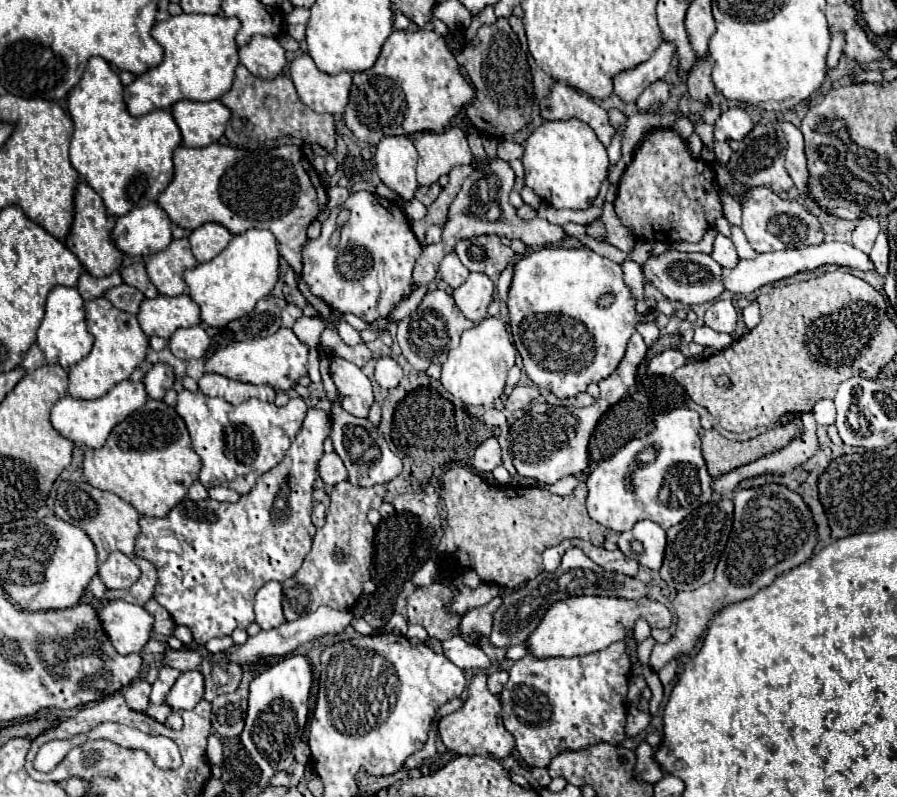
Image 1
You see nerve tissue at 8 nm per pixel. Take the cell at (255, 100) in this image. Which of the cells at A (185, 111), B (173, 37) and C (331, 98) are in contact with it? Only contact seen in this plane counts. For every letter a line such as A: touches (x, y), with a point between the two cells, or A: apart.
A: touches (231, 114)
B: touches (232, 82)
C: touches (302, 101)

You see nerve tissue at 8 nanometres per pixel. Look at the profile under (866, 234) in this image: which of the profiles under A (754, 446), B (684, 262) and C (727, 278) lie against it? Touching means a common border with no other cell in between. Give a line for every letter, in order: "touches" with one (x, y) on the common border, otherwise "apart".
A: apart
B: apart
C: touches (858, 248)

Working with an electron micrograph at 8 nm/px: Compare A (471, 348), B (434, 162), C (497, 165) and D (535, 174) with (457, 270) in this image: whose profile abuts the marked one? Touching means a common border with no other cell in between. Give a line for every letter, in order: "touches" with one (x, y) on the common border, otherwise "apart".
A: apart
B: apart
C: touches (442, 260)
D: apart

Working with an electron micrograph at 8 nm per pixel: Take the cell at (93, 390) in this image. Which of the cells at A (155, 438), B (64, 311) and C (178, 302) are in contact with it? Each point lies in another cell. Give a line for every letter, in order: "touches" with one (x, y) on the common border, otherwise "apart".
A: apart
B: touches (89, 332)
C: touches (140, 327)

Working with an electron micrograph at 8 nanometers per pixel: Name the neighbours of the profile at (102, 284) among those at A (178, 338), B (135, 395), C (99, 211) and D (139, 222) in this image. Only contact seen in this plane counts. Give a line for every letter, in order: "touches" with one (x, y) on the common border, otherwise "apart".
A: apart
B: apart
C: touches (99, 277)
D: apart

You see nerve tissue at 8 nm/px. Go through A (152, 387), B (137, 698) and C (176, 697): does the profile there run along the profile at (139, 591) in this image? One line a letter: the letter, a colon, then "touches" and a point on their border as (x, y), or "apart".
A: apart
B: apart
C: apart

